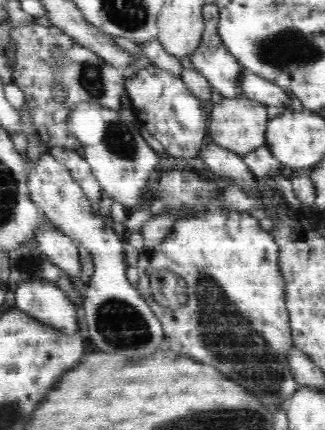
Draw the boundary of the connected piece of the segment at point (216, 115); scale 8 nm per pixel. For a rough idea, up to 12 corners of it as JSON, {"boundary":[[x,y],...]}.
{"boundary":[[224,97],[207,138],[237,155],[266,144],[267,107]]}

